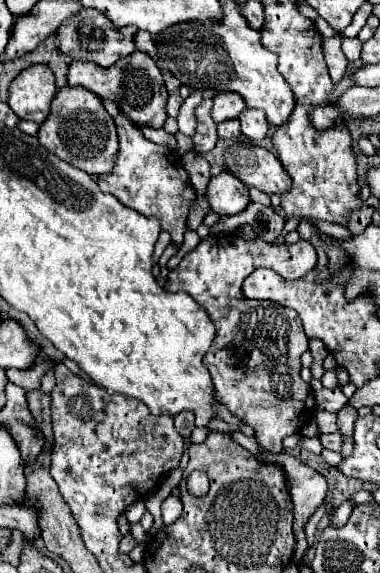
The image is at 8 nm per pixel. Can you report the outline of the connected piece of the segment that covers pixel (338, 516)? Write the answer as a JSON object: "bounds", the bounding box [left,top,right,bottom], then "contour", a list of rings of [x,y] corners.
{"bounds":[330,502,352,526],"contour":[[[344,502],[340,508],[336,508],[336,510],[332,512],[330,526],[344,526],[344,522],[348,522],[350,510],[352,510],[352,504],[350,504],[350,502]]]}

